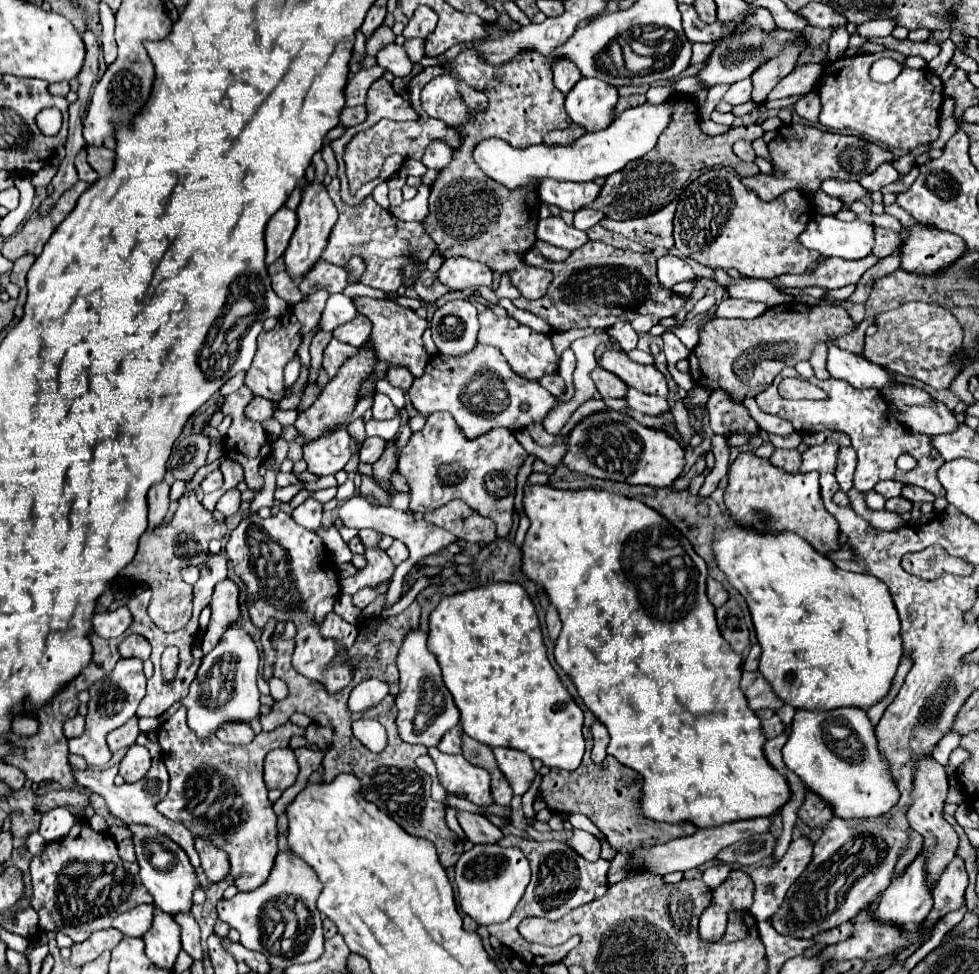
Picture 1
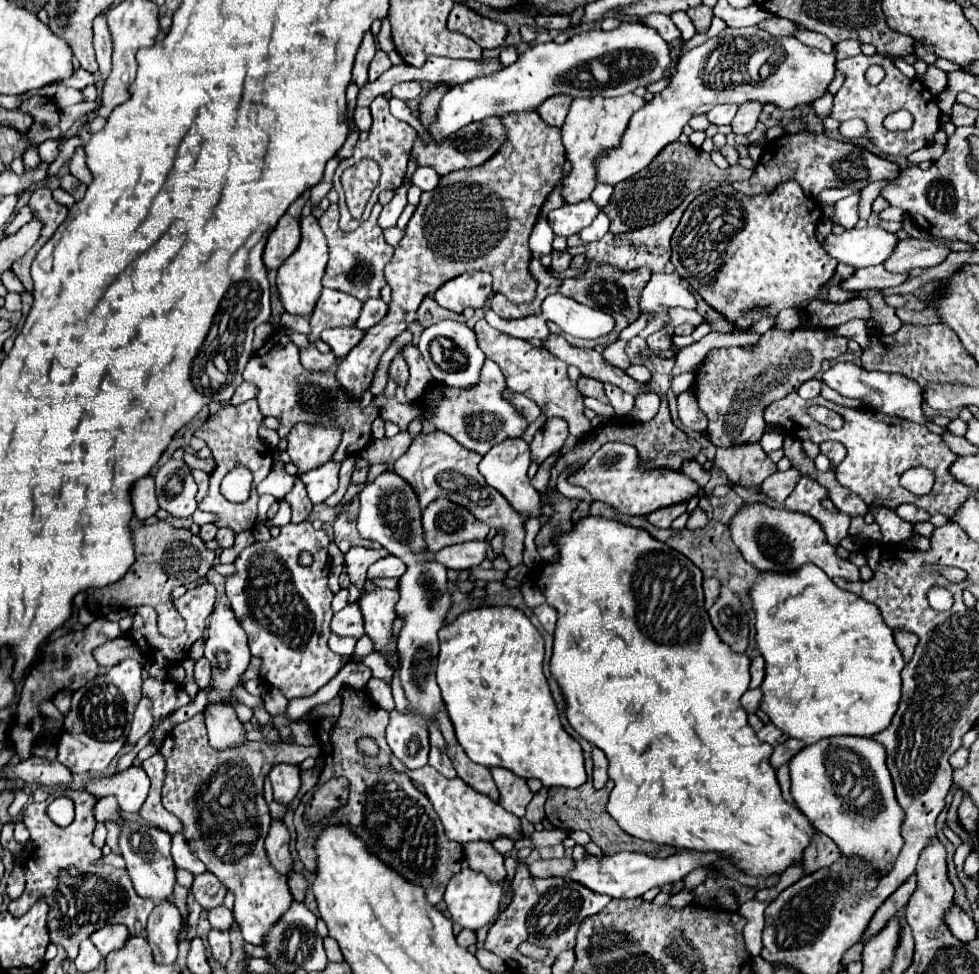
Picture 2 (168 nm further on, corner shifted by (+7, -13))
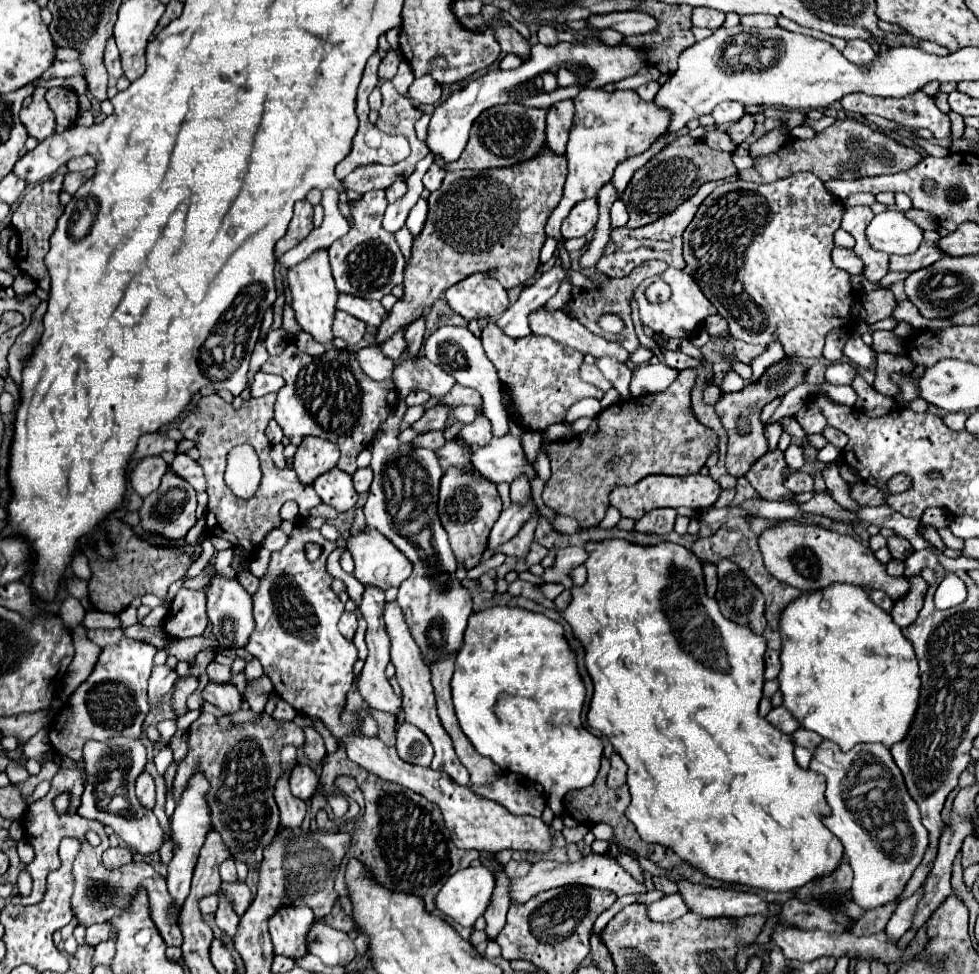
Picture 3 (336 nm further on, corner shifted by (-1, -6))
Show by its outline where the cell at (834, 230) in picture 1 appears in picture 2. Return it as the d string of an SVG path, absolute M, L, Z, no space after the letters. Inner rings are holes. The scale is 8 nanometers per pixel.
M865 227L849 229L841 235L829 233L821 245L837 263L863 269L881 265L891 255L897 241L899 239L895 237L895 233L887 233L879 227Z

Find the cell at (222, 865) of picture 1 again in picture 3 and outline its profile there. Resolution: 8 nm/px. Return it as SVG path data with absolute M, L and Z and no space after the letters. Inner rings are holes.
M223 882L223 886L221 886L221 888L225 890L227 898L233 902L235 912L237 912L239 916L243 916L243 914L245 914L245 910L249 908L249 904L253 902L253 900L251 900L251 898L253 898L253 894L251 894L249 886L247 886L247 884L243 884L243 882L235 882L235 884L227 884L227 882Z

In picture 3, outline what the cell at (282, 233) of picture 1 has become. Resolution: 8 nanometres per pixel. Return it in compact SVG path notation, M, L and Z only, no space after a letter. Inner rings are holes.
M299 200L295 204L295 214L287 228L287 234L275 246L275 254L277 256L285 254L293 246L297 246L311 230L313 230L313 206L307 200Z

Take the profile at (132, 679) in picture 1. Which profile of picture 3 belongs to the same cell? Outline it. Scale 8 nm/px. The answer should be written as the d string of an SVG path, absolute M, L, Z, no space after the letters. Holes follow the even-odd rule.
M123 636L115 646L105 646L93 674L69 696L69 708L57 712L49 728L53 750L81 762L83 744L87 740L107 742L121 736L141 736L141 726L149 712L147 678L151 674L155 652L155 646L127 636Z

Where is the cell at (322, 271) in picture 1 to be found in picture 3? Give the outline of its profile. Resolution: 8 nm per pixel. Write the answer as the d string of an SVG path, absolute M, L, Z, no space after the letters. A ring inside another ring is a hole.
M339 294L337 310L345 310L351 316L363 320L369 326L381 326L381 322L387 318L387 310L381 306L377 300L365 300L365 298L355 298L349 294Z

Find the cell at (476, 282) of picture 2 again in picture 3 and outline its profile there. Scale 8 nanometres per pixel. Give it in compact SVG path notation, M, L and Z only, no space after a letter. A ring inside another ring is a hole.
M471 274L445 292L447 304L465 320L491 318L507 310L507 290L487 274Z

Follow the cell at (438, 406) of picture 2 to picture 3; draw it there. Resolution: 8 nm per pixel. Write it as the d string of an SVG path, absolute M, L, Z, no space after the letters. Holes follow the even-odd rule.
M477 414L477 420L473 424L465 424L463 430L459 432L461 438L465 438L469 444L487 444L493 436L491 436L491 422L487 416Z

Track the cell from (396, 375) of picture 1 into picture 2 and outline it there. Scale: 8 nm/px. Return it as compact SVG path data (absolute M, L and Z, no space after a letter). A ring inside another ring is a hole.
M401 353L395 355L395 359L391 361L391 367L389 367L389 377L399 385L399 387L405 387L407 385L407 379L409 379L409 367L403 359Z

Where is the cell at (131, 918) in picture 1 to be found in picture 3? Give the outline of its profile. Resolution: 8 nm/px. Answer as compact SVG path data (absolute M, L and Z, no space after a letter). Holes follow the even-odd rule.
M111 922L93 924L93 926L89 926L87 932L85 932L85 942L87 942L87 946L97 946L99 942L107 940L109 936L115 936L115 930L113 930Z

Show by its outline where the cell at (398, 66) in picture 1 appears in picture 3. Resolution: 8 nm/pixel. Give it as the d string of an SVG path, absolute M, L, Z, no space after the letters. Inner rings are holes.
M423 76L409 86L409 96L419 104L437 106L441 98L441 86L431 76Z

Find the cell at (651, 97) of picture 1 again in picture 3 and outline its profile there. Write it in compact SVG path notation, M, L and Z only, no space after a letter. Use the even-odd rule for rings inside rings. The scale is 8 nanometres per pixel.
M587 88L587 90L581 90L573 102L575 102L575 124L571 128L567 154L565 154L567 166L569 166L565 194L561 202L557 204L557 208L551 212L545 226L545 234L557 240L559 258L569 258L569 252L563 248L561 224L571 212L571 208L581 200L597 196L599 188L611 180L615 166L631 156L639 156L645 150L649 150L649 146L661 134L665 134L671 120L669 110L663 110L661 106L655 106L653 102L641 100L635 90L605 92L605 90Z

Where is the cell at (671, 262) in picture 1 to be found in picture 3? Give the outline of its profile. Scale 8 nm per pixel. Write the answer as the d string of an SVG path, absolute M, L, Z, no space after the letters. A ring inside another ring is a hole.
M669 268L665 274L657 276L657 278L651 278L649 282L655 282L655 280L667 280L671 290L673 290L673 296L669 302L659 302L659 304L649 304L645 300L645 288L647 288L647 280L639 284L639 288L635 290L635 300L639 304L639 316L641 316L641 322L645 326L649 326L651 330L655 330L657 334L663 334L667 338L691 338L697 334L697 330L703 326L705 318L711 316L711 314L717 314L715 306L705 298L705 294L699 290L697 282L691 278L691 274L687 274L685 270L675 270L675 268Z

